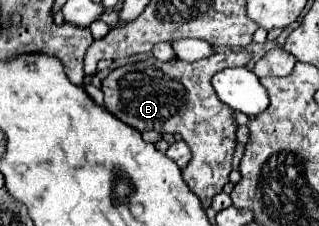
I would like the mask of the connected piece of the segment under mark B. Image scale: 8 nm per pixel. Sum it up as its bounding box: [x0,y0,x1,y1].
[101,52,251,208]

